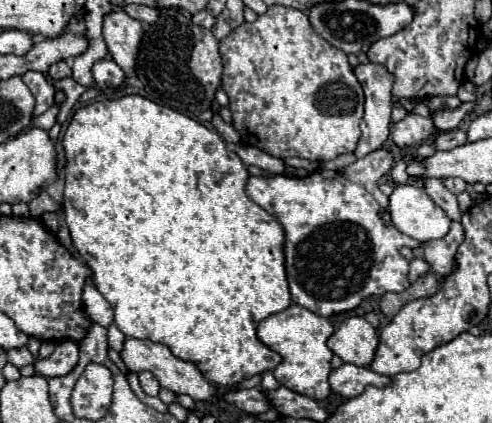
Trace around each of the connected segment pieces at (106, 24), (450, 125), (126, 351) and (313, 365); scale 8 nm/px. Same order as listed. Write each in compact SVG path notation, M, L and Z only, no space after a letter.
M125 10L109 12L103 16L103 38L113 60L125 70L127 76L133 74L139 42L143 36L143 26L139 20L131 18Z
M473 103L461 104L461 108L457 110L445 110L445 112L437 112L433 116L433 124L437 128L437 132L449 132L455 130L459 126L459 122L463 120L465 114L469 114L473 110Z
M127 338L125 346L123 346L123 352L121 352L121 358L123 358L125 366L131 372L149 370L159 380L159 384L163 388L167 388L167 390L171 390L175 394L187 394L193 400L203 400L203 402L211 402L211 404L217 402L217 388L199 372L199 368L193 362L187 362L187 360L181 360L181 358L173 356L171 350L165 344L155 344L155 342L149 342L149 340Z
M291 304L287 310L277 312L263 322L259 322L257 336L263 344L267 344L271 350L279 352L283 362L273 370L273 376L277 382L297 394L309 396L313 400L327 400L331 394L329 386L329 374L331 374L331 350L327 348L327 338L335 332L333 324L327 318L321 318L313 312L309 312L303 306Z

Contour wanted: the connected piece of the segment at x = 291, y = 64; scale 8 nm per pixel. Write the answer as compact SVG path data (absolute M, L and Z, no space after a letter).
M269 6L269 10L265 14L261 14L253 24L241 24L237 26L237 30L233 30L233 34L229 34L229 38L219 42L219 50L221 50L221 58L223 58L223 90L229 96L229 110L233 114L233 128L241 134L241 140L245 144L257 146L263 152L277 156L277 158L287 158L287 156L299 156L299 158L307 158L307 160L333 160L341 154L353 152L357 142L359 142L359 122L363 118L363 88L359 84L359 80L353 74L353 68L347 60L347 54L343 50L337 50L335 46L331 46L329 42L325 42L311 26L309 16L301 10L295 8L287 8L287 6Z

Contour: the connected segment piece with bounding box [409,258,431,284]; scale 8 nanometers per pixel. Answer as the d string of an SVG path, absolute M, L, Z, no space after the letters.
M415 258L413 262L411 262L411 268L409 268L409 282L413 284L419 276L423 276L425 272L429 272L431 268L429 268L429 264L425 262L425 260L421 260L421 258Z

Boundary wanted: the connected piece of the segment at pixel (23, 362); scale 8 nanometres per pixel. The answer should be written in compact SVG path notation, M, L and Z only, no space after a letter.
M23 346L23 348L17 348L17 350L9 350L7 352L7 362L17 366L17 368L23 368L23 366L31 366L35 362L35 358L27 350L27 346Z

